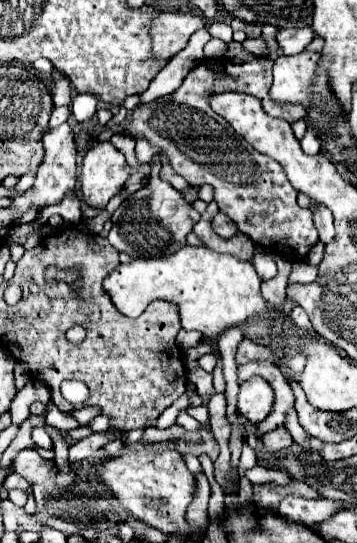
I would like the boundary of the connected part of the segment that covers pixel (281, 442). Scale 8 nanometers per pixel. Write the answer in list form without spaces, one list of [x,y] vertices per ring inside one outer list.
[[[288,430],[268,432],[262,436],[262,440],[264,440],[264,446],[268,448],[268,452],[272,452],[272,454],[280,454],[286,448],[290,448],[290,444],[292,444],[292,436]]]

